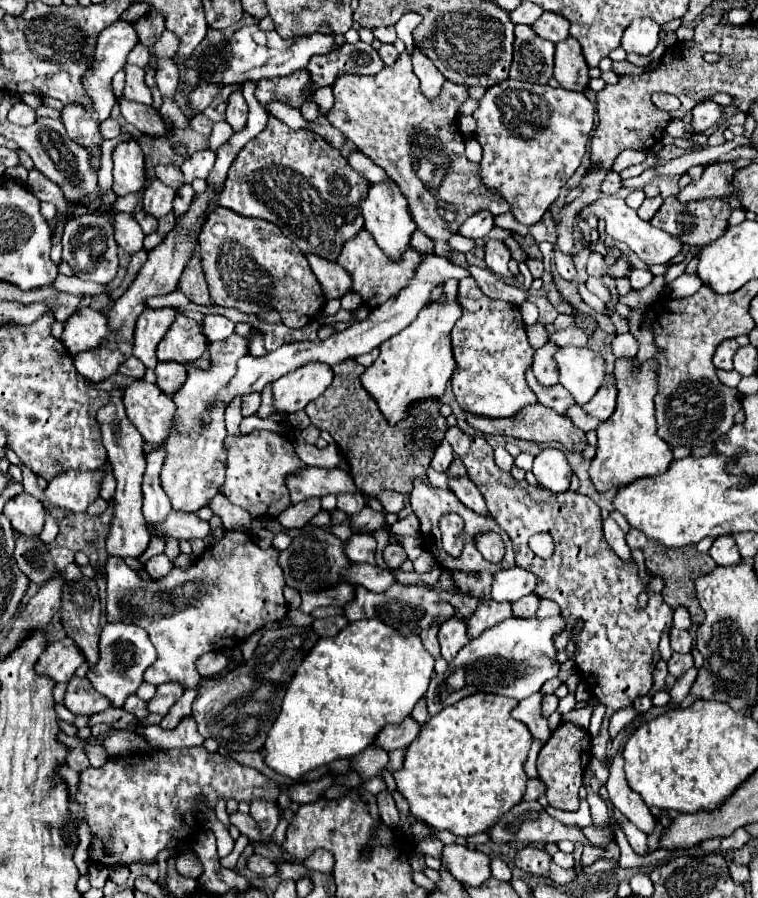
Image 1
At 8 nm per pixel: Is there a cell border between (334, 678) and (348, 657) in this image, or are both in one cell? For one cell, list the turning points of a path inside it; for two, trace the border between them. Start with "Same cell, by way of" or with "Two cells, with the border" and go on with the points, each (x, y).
Same cell, by way of (336, 662)

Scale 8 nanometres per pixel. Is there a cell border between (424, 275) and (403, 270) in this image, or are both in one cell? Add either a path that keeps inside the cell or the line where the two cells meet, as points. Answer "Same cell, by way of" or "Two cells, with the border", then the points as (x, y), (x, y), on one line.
Two cells, with the border (371, 309), (381, 306), (381, 304), (399, 294), (407, 286), (407, 282), (413, 277), (414, 271), (421, 263), (420, 253)

